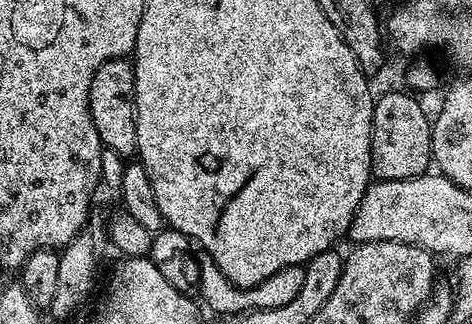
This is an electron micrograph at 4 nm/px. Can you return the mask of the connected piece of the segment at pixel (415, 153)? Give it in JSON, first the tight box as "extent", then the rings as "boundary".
{"extent":[369,92,431,181],"boundary":[[[412,92],[385,93],[378,96],[373,102],[373,130],[371,131],[371,151],[369,152],[369,167],[374,178],[383,181],[394,181],[395,179],[411,179],[420,177],[431,165],[431,139],[429,130],[431,128],[430,114],[425,114],[425,109],[416,101],[418,98]]]}

